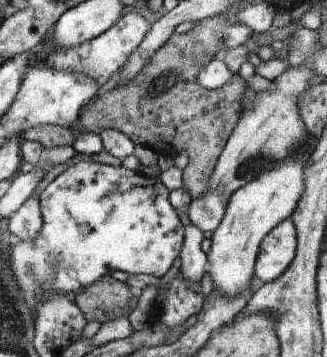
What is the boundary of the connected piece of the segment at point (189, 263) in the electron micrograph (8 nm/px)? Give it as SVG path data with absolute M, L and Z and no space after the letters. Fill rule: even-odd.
M193 224L186 226L185 242L180 254L183 276L191 282L199 283L199 280L209 271L208 254L203 252L201 242L205 240L203 231Z

